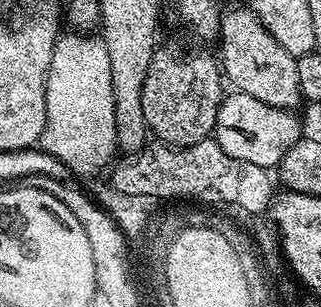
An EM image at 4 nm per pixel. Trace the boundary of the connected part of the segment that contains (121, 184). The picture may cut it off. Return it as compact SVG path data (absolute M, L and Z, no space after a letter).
M213 138L187 147L169 147L152 142L139 154L119 157L111 167L111 189L141 198L194 198L213 206L220 201L250 214L260 214L271 207L274 191L269 171L260 165L228 156Z

